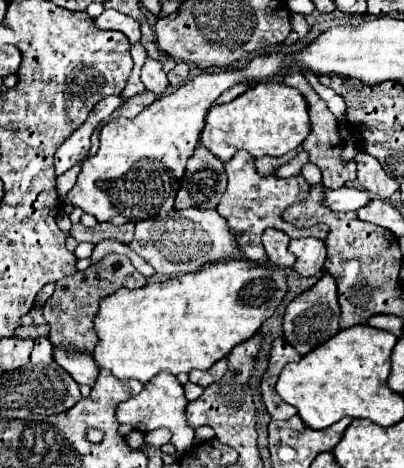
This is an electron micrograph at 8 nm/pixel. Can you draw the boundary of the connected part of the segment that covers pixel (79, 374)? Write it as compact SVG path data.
M55 348L55 360L79 384L93 386L95 384L95 378L99 376L99 366L85 352L65 352L63 348Z

